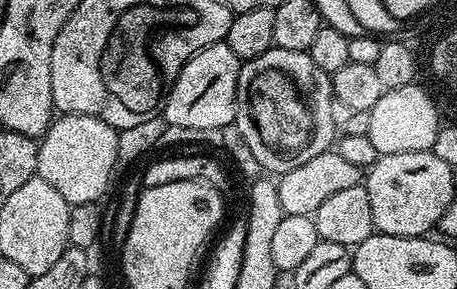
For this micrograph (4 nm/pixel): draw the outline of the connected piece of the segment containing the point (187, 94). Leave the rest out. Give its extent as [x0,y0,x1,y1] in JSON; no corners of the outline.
[160,43,240,130]

